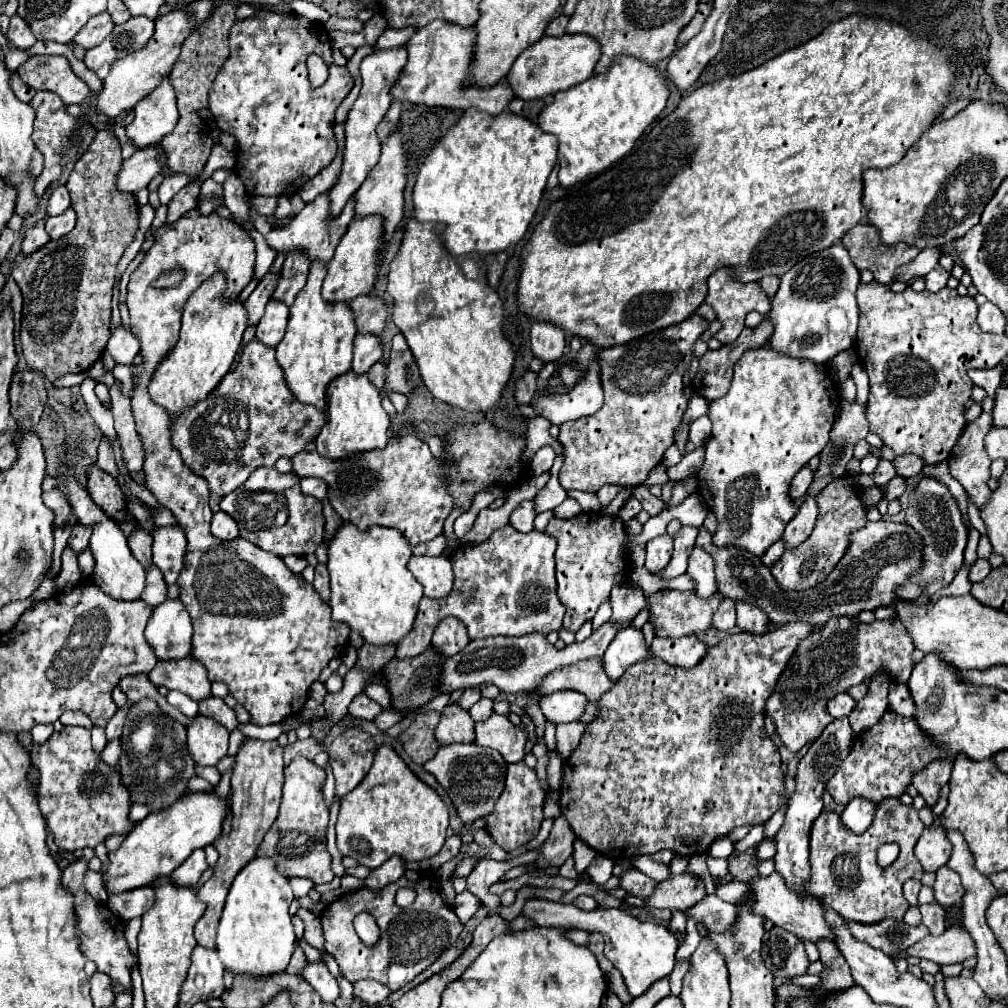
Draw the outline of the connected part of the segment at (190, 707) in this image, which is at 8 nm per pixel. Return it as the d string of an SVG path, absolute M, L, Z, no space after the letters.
M168 692L168 702L172 702L172 706L176 706L182 714L194 718L198 714L198 702L194 702L192 698L188 698L182 692Z

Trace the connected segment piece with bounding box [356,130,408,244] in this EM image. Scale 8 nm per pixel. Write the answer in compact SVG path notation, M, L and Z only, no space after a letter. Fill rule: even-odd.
M394 130L386 140L382 140L382 156L380 162L370 170L368 178L356 192L356 218L366 216L366 214L380 214L384 218L384 230L386 230L386 244L390 242L398 222L402 220L404 214L404 186L406 186L406 152L404 152L404 142L402 142L402 132Z

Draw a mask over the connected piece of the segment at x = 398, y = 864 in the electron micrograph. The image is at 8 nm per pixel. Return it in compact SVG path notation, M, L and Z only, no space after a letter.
M390 858L388 862L384 862L384 866L372 870L372 874L364 880L364 886L372 888L372 890L382 888L390 882L396 882L400 876L404 876L404 870L406 868L404 868L402 858Z

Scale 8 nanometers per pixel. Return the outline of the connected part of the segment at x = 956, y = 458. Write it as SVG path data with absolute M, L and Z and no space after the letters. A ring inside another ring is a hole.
M982 412L980 418L972 420L972 422L968 422L968 424L964 426L964 430L962 430L962 434L960 434L956 446L952 448L950 458L948 458L948 468L950 468L952 478L958 480L958 482L964 486L964 490L968 492L970 500L976 504L978 510L984 508L984 506L990 502L988 498L992 496L992 490L988 488L990 464L992 464L992 460L988 458L988 454L986 454L986 450L984 450L984 438L986 438L986 434L990 432L990 428L992 428L992 414Z

